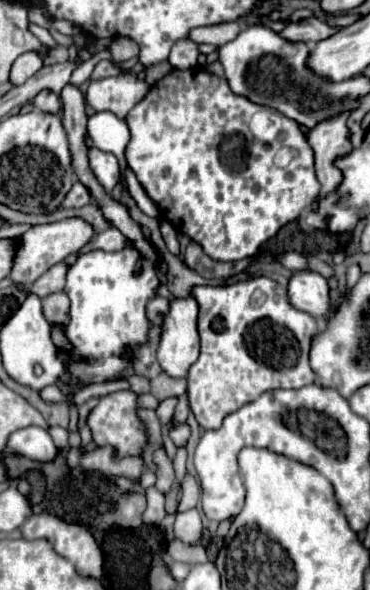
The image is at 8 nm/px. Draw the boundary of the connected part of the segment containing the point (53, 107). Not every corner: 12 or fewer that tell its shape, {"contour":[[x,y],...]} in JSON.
{"contour":[[39,91],[33,105],[47,113],[59,113],[59,97]]}

